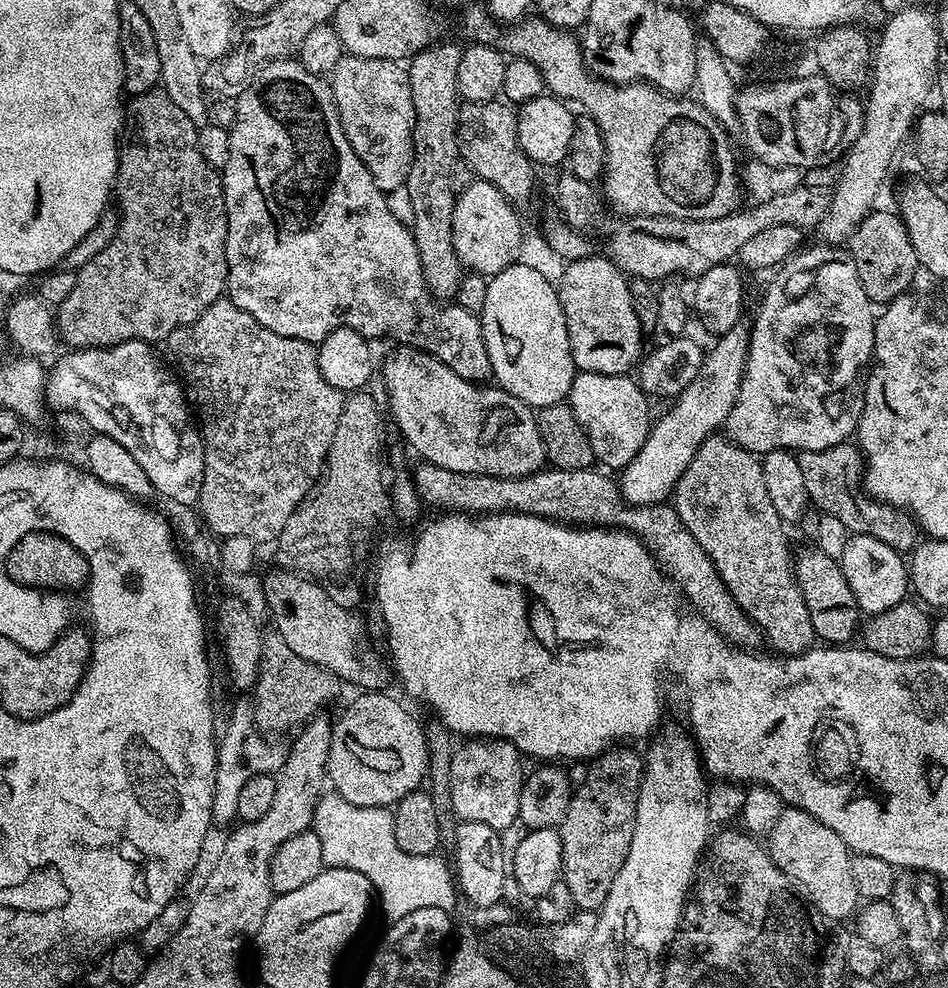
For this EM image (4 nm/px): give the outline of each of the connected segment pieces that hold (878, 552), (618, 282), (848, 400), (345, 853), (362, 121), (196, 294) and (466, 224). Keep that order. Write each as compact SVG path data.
M849 535L846 550L840 555L840 569L846 574L846 586L854 593L854 602L858 602L861 613L877 616L890 606L898 606L909 595L910 581L905 557L896 552L886 542L878 542L873 536Z
M603 254L582 257L565 263L563 268L558 291L577 369L611 376L631 373L642 359L646 334L640 329L638 314L634 314L632 289L625 273L615 268Z
M819 246L813 252L801 251L791 256L780 265L776 276L768 284L764 292L764 301L756 312L756 321L751 321L748 338L748 364L744 367L744 377L738 390L738 398L730 410L726 421L726 435L747 452L763 454L777 450L795 450L797 453L826 450L835 444L845 443L855 433L862 406L864 405L864 386L866 369L871 365L874 350L874 330L876 329L877 313L874 311L872 299L862 290L862 282L858 282L858 270L852 257L840 246Z
M328 790L316 803L314 830L322 844L322 858L327 867L349 868L366 874L385 921L406 918L406 914L426 906L438 906L438 910L449 913L455 909L458 889L449 861L440 854L419 856L401 850L394 838L392 812L388 808L359 808L346 802L335 790Z
M345 54L340 57L338 66L332 71L330 87L342 122L342 130L346 134L350 146L354 146L354 154L358 154L358 158L362 160L366 170L370 170L370 178L374 178L374 182L385 194L390 190L405 187L412 165L408 156L412 153L411 125L412 106L414 105L414 98L410 94L407 67L395 60L362 58Z
M163 90L144 92L141 96L131 97L126 104L126 116L130 121L130 127L126 132L126 139L120 146L120 161L116 171L114 185L114 200L120 203L118 215L120 224L116 227L114 238L97 254L86 266L82 266L76 273L74 287L70 290L66 302L62 302L54 312L54 328L59 339L64 340L69 349L81 348L108 348L118 343L130 342L131 340L145 340L149 342L167 341L168 336L176 328L187 324L193 324L212 303L225 295L228 286L228 267L226 266L226 230L228 219L226 218L226 206L224 205L224 181L217 169L211 168L202 158L198 150L198 129L186 114L182 112L177 103L172 102Z
M476 178L470 186L460 188L452 218L454 250L469 273L491 278L521 259L524 228L517 209L500 193L498 186Z

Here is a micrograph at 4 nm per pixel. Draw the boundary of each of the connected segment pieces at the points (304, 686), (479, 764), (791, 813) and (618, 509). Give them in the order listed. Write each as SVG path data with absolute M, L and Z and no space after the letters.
M275 630L265 631L263 637L260 669L254 685L256 708L254 704L251 709L252 718L261 733L291 733L303 726L309 718L327 709L324 707L336 696L338 681L322 666L314 666L314 662L306 662L306 658L298 658L298 654L294 654L294 650L282 642Z
M472 738L455 749L450 766L450 798L458 821L482 822L503 833L519 821L518 798L522 783L522 754L507 740Z
M788 806L783 809L776 823L766 833L766 839L768 839L768 844L766 843L768 857L791 880L798 882L799 891L806 897L807 903L811 904L816 911L821 912L825 920L835 922L835 920L844 920L847 916L848 919L855 917L860 895L854 886L854 878L850 874L852 856L850 850L842 842L842 838L838 838L838 834L834 834L830 826L822 826L822 822L818 822L818 818L814 818L809 812Z
M422 462L418 468L413 469L413 482L421 501L425 505L440 506L442 510L461 511L465 514L487 514L490 512L514 511L533 516L545 516L548 519L559 520L563 523L576 526L599 526L624 529L638 536L653 553L657 567L661 573L673 583L678 584L683 597L689 605L710 622L712 628L722 634L724 640L737 647L748 650L755 649L756 644L761 643L762 633L753 623L740 606L735 602L733 595L726 590L713 560L709 558L705 550L697 542L697 539L685 528L684 523L673 505L662 504L639 504L630 505L625 502L619 490L619 483L612 479L605 471L596 468L583 468L582 470L562 470L561 468L547 467L540 469L532 475L514 479L499 479L497 476L462 474L460 471L446 470L445 467L434 466Z

